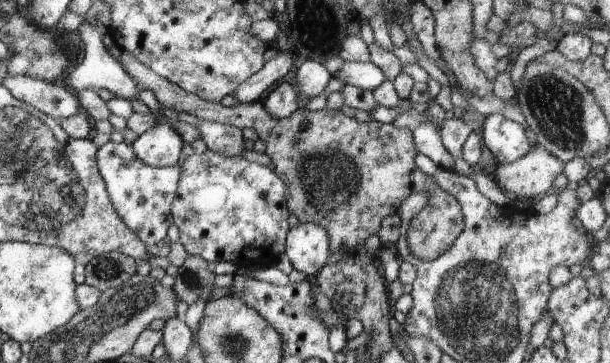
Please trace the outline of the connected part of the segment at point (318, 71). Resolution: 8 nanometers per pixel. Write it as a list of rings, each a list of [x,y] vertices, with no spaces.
[[[308,60],[297,69],[295,77],[302,95],[299,98],[299,110],[303,110],[305,109],[303,99],[324,93],[333,76],[322,64],[314,60]]]

